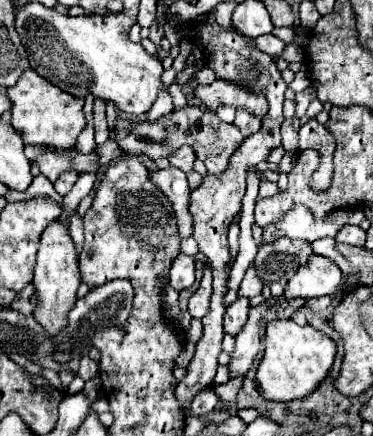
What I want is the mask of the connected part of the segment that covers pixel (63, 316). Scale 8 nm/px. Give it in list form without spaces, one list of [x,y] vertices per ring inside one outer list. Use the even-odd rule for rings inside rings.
[[[60,221],[48,225],[48,229],[42,233],[32,283],[34,283],[34,295],[38,297],[38,307],[32,311],[32,317],[40,321],[48,337],[56,337],[56,333],[60,333],[68,325],[68,311],[76,303],[76,289],[80,285],[80,269],[76,261],[74,241]]]

